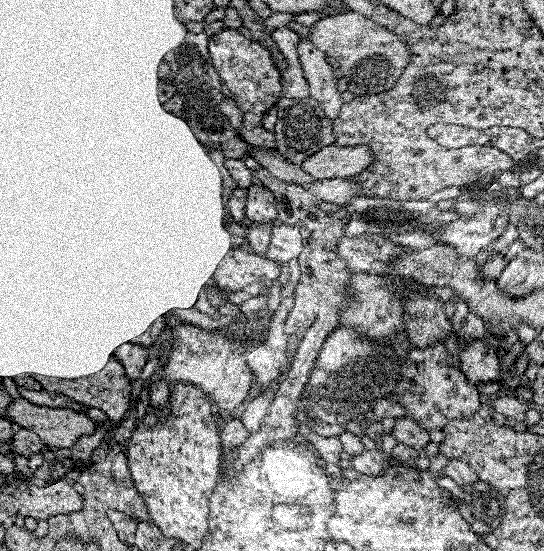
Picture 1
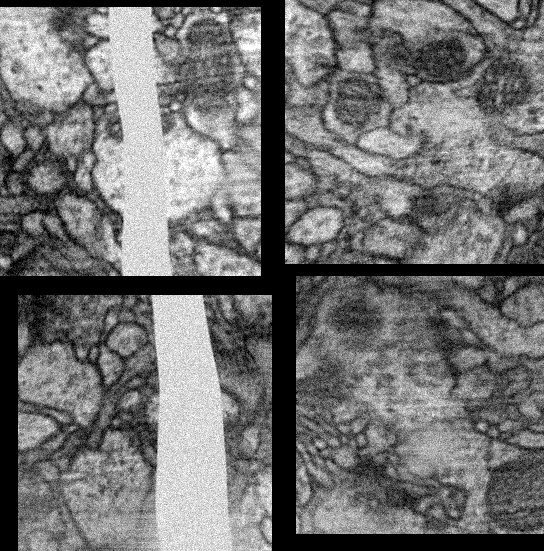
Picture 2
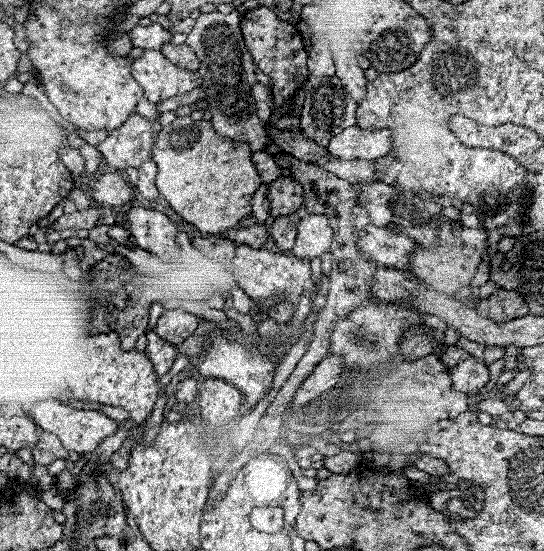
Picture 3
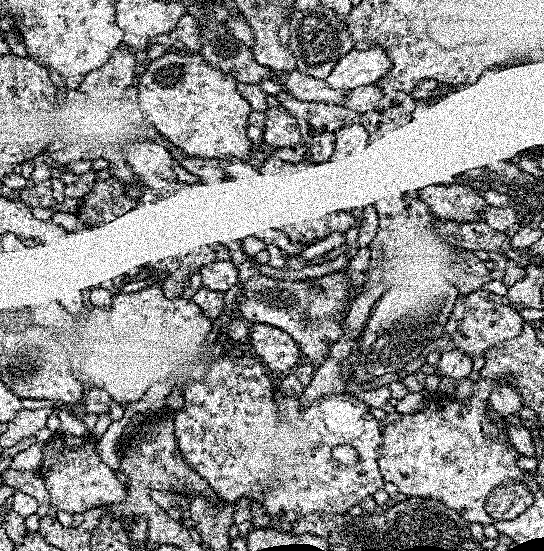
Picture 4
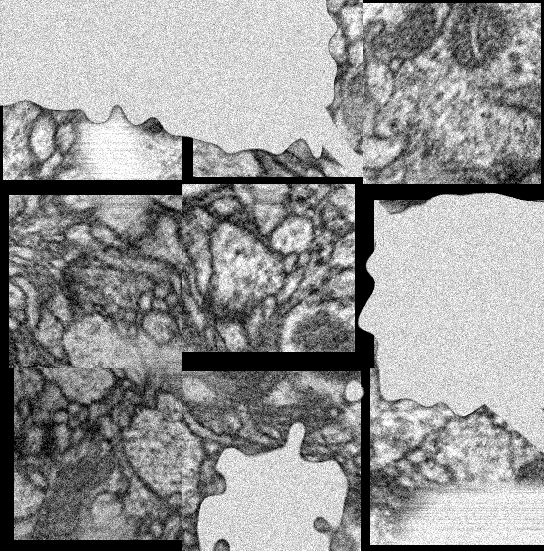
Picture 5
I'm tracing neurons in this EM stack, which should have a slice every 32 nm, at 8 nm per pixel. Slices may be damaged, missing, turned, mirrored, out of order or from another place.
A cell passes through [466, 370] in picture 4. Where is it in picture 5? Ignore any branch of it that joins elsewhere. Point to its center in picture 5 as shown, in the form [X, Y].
[387, 453]

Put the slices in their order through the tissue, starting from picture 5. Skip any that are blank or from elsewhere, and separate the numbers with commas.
5, 2, 3, 1, 4

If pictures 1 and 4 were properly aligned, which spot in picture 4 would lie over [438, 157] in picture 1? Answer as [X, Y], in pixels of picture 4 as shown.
[439, 59]

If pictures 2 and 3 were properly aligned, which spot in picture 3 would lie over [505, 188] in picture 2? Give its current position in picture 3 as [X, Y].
[481, 195]

